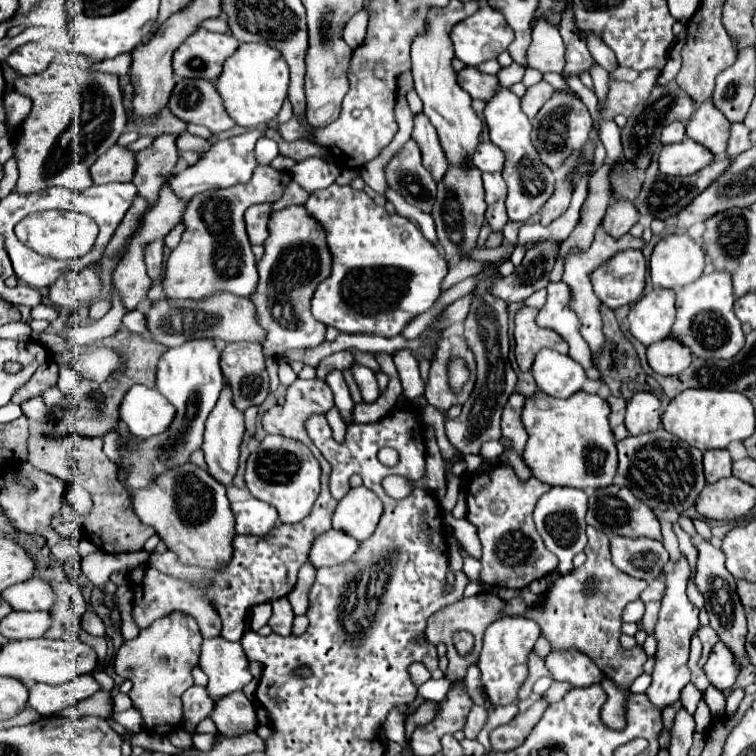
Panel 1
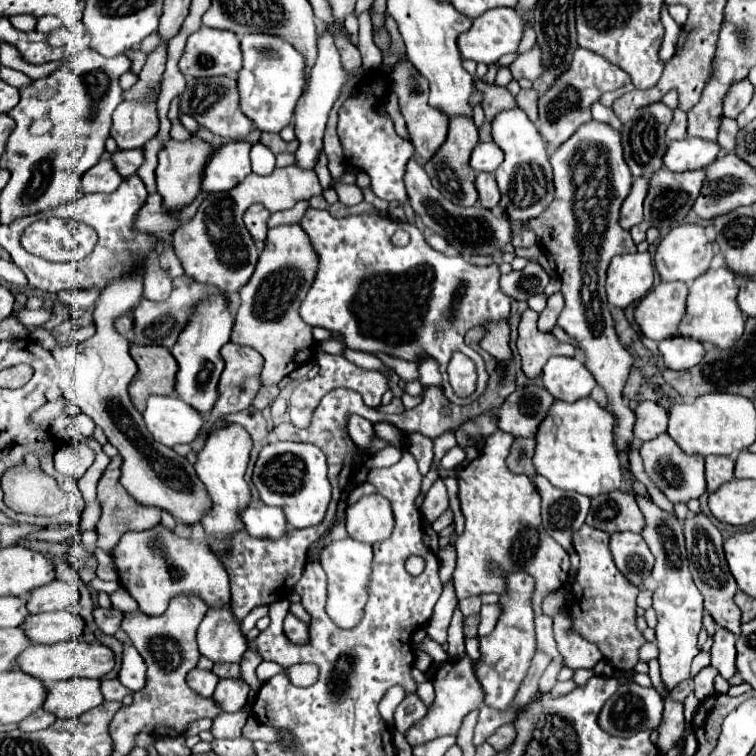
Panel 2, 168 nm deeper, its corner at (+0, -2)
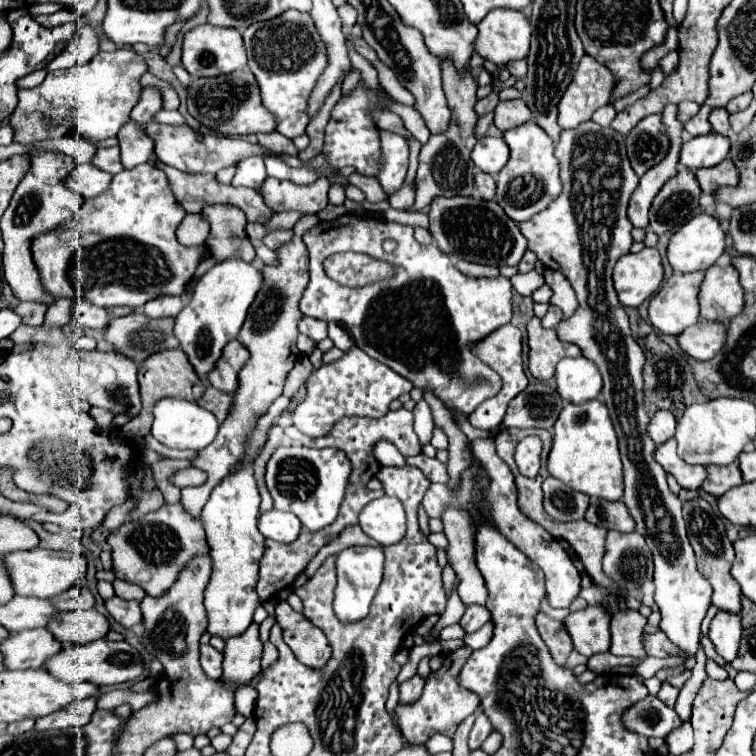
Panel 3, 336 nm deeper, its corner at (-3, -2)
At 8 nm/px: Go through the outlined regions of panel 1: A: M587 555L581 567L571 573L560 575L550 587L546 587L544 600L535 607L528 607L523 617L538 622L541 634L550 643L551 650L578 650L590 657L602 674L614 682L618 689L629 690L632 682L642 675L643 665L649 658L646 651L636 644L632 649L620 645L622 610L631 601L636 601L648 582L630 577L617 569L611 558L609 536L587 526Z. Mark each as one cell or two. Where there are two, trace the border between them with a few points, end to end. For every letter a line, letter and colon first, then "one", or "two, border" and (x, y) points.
A: one

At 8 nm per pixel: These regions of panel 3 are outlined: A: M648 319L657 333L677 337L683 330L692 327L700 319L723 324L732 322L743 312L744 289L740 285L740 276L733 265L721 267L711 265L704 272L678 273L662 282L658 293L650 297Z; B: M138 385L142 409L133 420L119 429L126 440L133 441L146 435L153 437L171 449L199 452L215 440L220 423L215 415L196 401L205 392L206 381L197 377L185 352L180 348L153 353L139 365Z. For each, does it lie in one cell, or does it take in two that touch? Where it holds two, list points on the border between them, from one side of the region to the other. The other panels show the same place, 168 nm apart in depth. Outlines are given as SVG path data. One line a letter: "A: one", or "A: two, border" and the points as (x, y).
A: two, border (704, 272), (697, 294), (700, 318)
B: two, border (195, 402), (171, 396), (160, 398), (153, 405), (153, 419), (150, 432)

